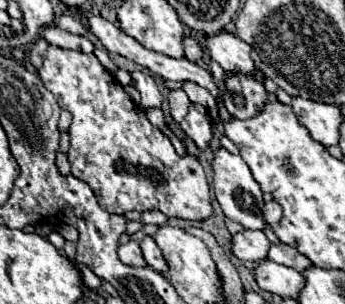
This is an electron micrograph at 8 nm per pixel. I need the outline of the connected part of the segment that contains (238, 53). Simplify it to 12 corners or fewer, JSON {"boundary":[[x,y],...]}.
{"boundary":[[233,33],[205,37],[211,59],[227,73],[255,75],[251,47]]}

